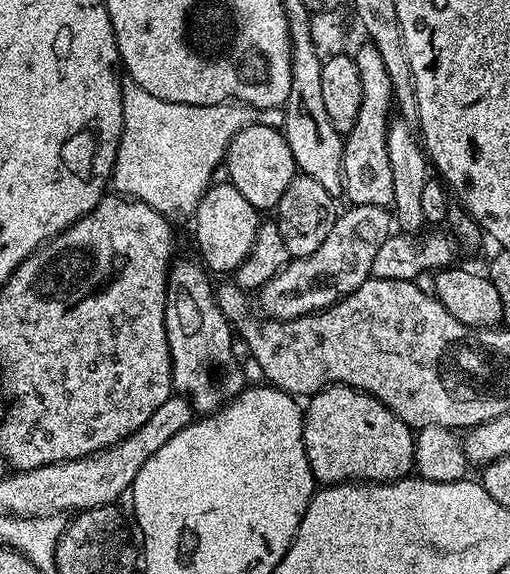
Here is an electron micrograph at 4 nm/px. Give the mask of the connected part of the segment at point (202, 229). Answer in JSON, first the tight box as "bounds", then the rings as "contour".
{"bounds":[194,181,258,273],"contour":[[[231,181],[223,182],[213,182],[194,208],[196,243],[200,246],[201,255],[199,258],[203,266],[212,273],[215,271],[235,272],[237,265],[248,255],[258,226],[256,208],[250,205],[250,201],[246,201],[246,197],[242,197],[242,193],[238,193],[238,189]]]}

